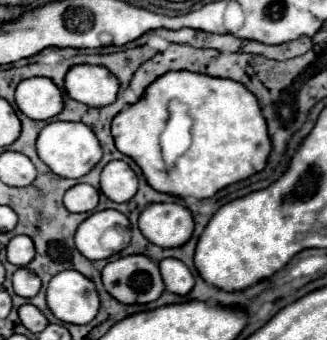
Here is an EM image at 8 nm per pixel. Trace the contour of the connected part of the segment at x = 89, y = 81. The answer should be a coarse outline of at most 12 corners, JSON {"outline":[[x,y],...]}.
{"outline":[[74,65],[66,93],[84,105],[116,99],[118,79],[98,65]]}

